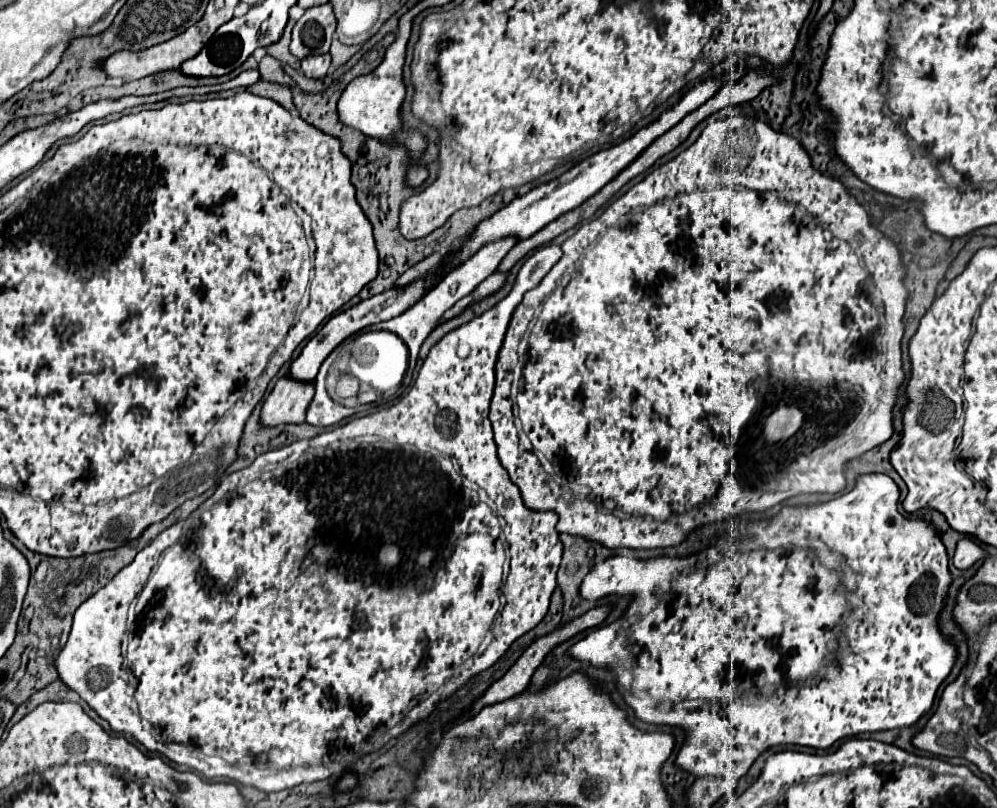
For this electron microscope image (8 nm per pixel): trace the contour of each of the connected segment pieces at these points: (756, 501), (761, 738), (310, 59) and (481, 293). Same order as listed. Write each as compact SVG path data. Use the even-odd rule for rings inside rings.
M733 115L733 117L729 117L729 119L723 119L723 121L713 121L713 123L709 123L709 125L707 125L707 127L705 127L705 129L703 129L703 133L701 133L701 137L699 137L699 139L697 139L697 141L695 141L695 143L693 143L693 145L691 145L691 147L687 147L687 149L685 149L685 151L681 151L681 153L679 153L679 155L677 155L677 157L675 157L675 159L671 159L671 161L667 161L667 163L665 163L665 165L661 165L661 167L659 167L659 169L655 169L655 171L653 171L653 173L649 173L649 175L647 175L647 177L645 177L645 179L643 179L643 181L639 181L639 183L637 183L637 185L633 185L633 187L631 187L631 189L629 189L629 191L627 191L627 193L625 193L625 195L621 195L621 197L617 197L617 199L615 199L615 201L613 201L613 203L611 203L611 205L609 205L609 207L607 207L607 211L603 211L603 213L601 213L601 217L597 217L597 219L593 219L593 221L589 221L589 223L585 223L585 225L581 225L581 227L579 227L579 231L577 231L577 233L575 233L575 235L573 235L573 237L569 237L569 239L567 239L567 241L565 241L565 243L563 243L563 245L561 245L561 249L563 249L563 257L561 257L561 259L559 259L559 263L557 263L557 265L555 265L555 267L553 267L553 269L551 269L551 271L549 271L549 277L547 277L547 275L545 275L545 279L543 279L543 283L541 283L541 287L535 287L535 289L533 289L533 291L527 291L527 293L525 293L525 299L523 299L523 301L521 301L521 305L519 305L519 307L517 307L517 311L515 311L515 313L513 313L513 323L509 323L509 331L507 331L507 335L505 335L505 347L501 347L501 355L499 355L499 363L517 363L517 351L519 351L519 343L521 343L521 337L523 337L523 335L525 335L525 333L527 333L527 327L529 327L529 323L531 323L531 319L533 319L533 315L539 315L539 317L537 317L537 321L535 321L535 325L533 325L533 329L531 329L531 337L529 337L529 359L527 359L527 363L525 363L525 365L523 365L523 377L521 377L521 381L519 381L519 395L517 395L517 405L519 405L519 419L521 419L521 423L523 423L523 429L525 429L525 433L527 433L527 437L529 437L529 439L531 439L531 443L533 443L533 449L535 449L535 451L539 451L539 453L543 453L543 457L545 457L545 459L547 459L547 461L549 461L549 463L551 463L551 465L553 465L553 469L555 469L555 471L557 471L557 473L555 473L555 477L557 477L557 483L559 483L559 485L561 485L561 487L559 487L559 485L557 485L557 483L555 483L555 479L553 479L553 477L551 477L551 475L547 475L547 473L545 473L545 469L543 469L543 467L541 467L541 463L539 463L539 459L538 459L538 458L537 458L537 456L536 456L536 455L535 455L535 454L534 454L534 453L533 453L533 452L532 452L532 451L530 451L530 450L527 450L527 451L523 451L523 452L521 452L521 448L520 448L520 445L521 445L521 440L519 440L519 423L520 423L520 422L519 422L519 420L518 420L518 418L517 418L517 415L516 415L516 412L515 412L515 410L514 410L514 403L513 403L513 401L511 401L511 385L513 385L513 375L497 375L497 385L495 385L495 395L493 395L493 399L491 399L491 413L489 413L489 419L491 419L491 423L493 423L493 433L495 433L495 443L497 443L497 449L499 449L499 461L501 461L501 465L503 465L503 467L505 467L505 469L507 469L507 473L509 473L509 477L511 477L511 481L513 481L513 483L515 483L515 485L517 485L517 487L519 487L519 491L521 491L521 495L523 495L523 497L525 497L525 493L523 493L523 491L527 491L527 499L525 499L525 505L529 505L529 509L535 509L535 511L557 511L557 515L559 515L559 533L569 533L569 535L581 535L581 537L587 537L587 539L593 539L593 541L599 541L599 543L603 543L603 545L605 545L605 547L611 547L611 549L617 549L617 547L629 547L629 549L655 549L655 547L669 547L669 545L677 545L677 543L681 543L681 541L683 541L683 539L685 539L685 535L687 535L687 533L689 533L689 531L691 531L691 529L695 529L695 527L699 527L699 525L703 525L703 523L711 523L711 521L723 521L723 520L725 520L725 519L727 519L727 518L729 518L729 517L735 517L735 516L740 516L740 517L745 517L745 518L750 518L750 519L759 519L759 518L761 518L761 517L762 517L762 516L761 516L761 513L762 513L762 512L765 512L765 511L767 511L767 510L769 510L769 509L771 509L771 508L773 508L773 507L778 507L778 505L780 505L780 504L781 504L781 503L782 503L782 502L784 502L784 501L785 501L785 500L787 500L787 497L795 497L795 496L798 496L798 495L801 495L801 494L813 494L813 493L816 493L816 494L822 494L822 493L837 493L837 491L841 491L841 489L843 489L843 487L845 487L845 486L846 486L846 479L845 479L845 474L844 474L844 471L845 471L845 468L844 468L844 466L845 466L845 463L847 463L847 461L849 461L849 459L854 459L854 458L856 458L856 457L857 457L857 455L861 455L861 453L865 453L865 451L869 451L869 449L873 449L873 447L877 447L877 445L879 445L879 443L883 443L883 441L887 441L887 439L889 439L889 437L891 437L891 435L893 435L893 415L891 415L891 409L893 409L893 405L895 405L895 391L897 391L897 387L899 387L899 385L901 385L901 381L903 381L903 371L901 371L901 337L903 337L903 323L901 323L901 317L903 317L903 313L905 313L905 299L907 299L907 291L905 291L905 287L903 287L903 273L905 273L905 271L903 271L903 263L901 263L901 255L899 255L899 249L897 249L897 247L895 247L895 243L893 243L893 241L891 241L891 239L887 239L887 237L883 237L883 235L881 235L881 233L879 233L879 231L877 231L877 229L875 229L875 227L873 227L873 225L871 225L871 221L869 221L869 217L867 217L867 213L865 213L865 209L863 209L863 207L861 207L861 205L859 205L859 203L857 203L857 201L855 201L855 199L853 199L853 197L851 197L851 195L849 195L849 193L847 193L847 189L845 189L845 187L843 187L843 183L839 183L839 181L837 181L837 179L831 179L831 177L829 177L829 175L821 175L821 173L819 173L819 171L815 171L815 169L813 169L813 167L811 167L811 159L809 159L809 155L807 155L807 153L805 153L805 149L803 149L803 147L801 147L801 145L799 145L799 143L797 143L797 141L795 141L795 139L793 139L793 137L787 137L787 135L781 135L781 133L777 133L777 131L773 131L773 129L771 129L771 127L769 127L769 125L767 125L767 123L763 123L763 121L755 121L755 119L749 119L749 117L741 117L741 115ZM797 297L801 297L801 315L797 315L797 305L795 305L795 303L797 303ZM881 305L883 305L883 313L885 313L885 319L887 319L887 333L885 333L885 319L881 319ZM781 405L793 405L793 407L799 407L799 409L801 409L801 411L803 411L803 413L805 413L805 421L803 421L803 425L801 425L801 431L799 431L799 433L795 433L795 437L793 437L793 441L791 441L791 447L787 447L787 443L777 443L777 447L775 447L775 445L769 445L769 443L765 443L765 441L763 441L763 423L765 423L765 419L767 419L767 417L769 417L769 415L771 415L771 413L773 413L773 411L775 411L775 409L777 409L777 407L781 407ZM773 459L777 459L777 461L781 461L781 463L785 463L785 465L781 465L781 467L779 467L779 473L777 473L777 471L773 471L773 467L777 467L777 465L775 465L775 461L773 461Z
M865 473L865 475L859 475L859 477L857 477L857 483L855 483L855 487L853 487L849 493L845 493L845 495L841 495L839 499L831 499L831 501L825 501L825 503L817 503L817 505L797 507L784 506L778 515L772 517L774 519L750 521L750 535L754 535L750 536L750 553L745 553L745 551L737 549L737 551L735 551L735 555L731 557L734 543L731 541L729 536L727 536L707 547L705 551L699 551L699 553L695 553L695 555L687 555L687 557L667 557L667 555L663 555L663 557L641 560L633 559L633 557L625 557L625 555L611 555L611 557L603 559L601 563L595 563L595 565L589 569L589 573L585 575L585 579L581 581L581 587L579 587L579 593L581 593L581 597L583 597L583 599L589 599L589 601L597 601L597 599L601 599L601 597L609 597L609 595L630 595L632 597L632 601L629 605L629 609L626 610L623 617L619 618L612 624L603 625L600 628L593 629L589 635L587 635L584 639L581 639L579 643L575 643L573 647L569 647L565 655L567 655L567 657L571 657L571 659L575 659L575 661L589 663L589 665L593 665L593 667L598 666L605 667L605 669L613 669L615 675L617 676L617 688L621 694L630 691L630 687L631 693L645 691L647 695L623 695L623 699L625 699L625 703L627 703L627 705L633 709L633 713L635 713L635 717L637 717L637 719L641 719L641 721L645 721L645 723L653 723L653 725L675 725L675 727L685 730L685 735L687 735L687 737L685 737L685 743L683 743L683 747L681 747L681 749L679 749L679 753L677 753L675 767L679 767L679 769L683 769L683 771L691 773L693 777L731 777L731 779L735 779L735 781L737 781L739 777L743 777L743 775L749 771L749 767L753 765L753 761L755 761L755 759L757 759L757 757L759 757L759 755L761 755L765 749L769 749L769 747L775 747L775 745L805 745L805 747L815 747L815 749L827 749L827 747L831 747L835 741L839 741L839 739L845 739L845 737L853 737L853 735L859 735L859 733L873 733L873 731L887 731L887 729L903 729L903 727L911 727L911 725L915 725L915 723L917 723L917 721L919 721L923 715L927 715L927 713L931 711L931 707L933 707L933 701L935 701L935 693L937 693L939 685L945 681L945 677L951 673L951 669L953 669L953 665L955 665L955 661L957 661L957 645L955 645L955 641L953 641L951 637L943 635L943 633L941 633L941 629L939 629L939 615L941 615L941 611L943 611L943 607L945 607L945 601L947 601L947 595L949 595L949 585L951 585L951 573L949 573L949 557L947 557L947 549L945 549L945 545L943 545L943 541L941 541L941 533L939 533L939 531L933 527L933 523L931 523L931 521L927 521L927 519L921 519L921 517L903 517L903 515L899 513L899 509L897 509L899 489L897 489L895 481L893 481L889 475L883 475L883 473ZM840 555L845 555L845 562L840 562ZM833 658L835 658L836 662L839 664L837 669L833 669L831 665L827 665L827 659ZM653 699L655 699L655 701L657 701L657 703L659 703L663 709L671 709L673 705L677 705L677 703L685 703L685 701L692 702L687 703L687 706L690 707L687 707L684 704L683 707L675 707L673 711L661 711L661 707L657 707L657 703L653 703Z
M325 53L325 55L307 55L303 61L301 61L301 71L307 75L307 77L323 77L327 75L329 71L329 65L331 65L331 55Z
M493 273L491 277L487 277L487 279L485 279L469 297L465 297L465 299L459 301L451 311L447 311L445 317L441 319L441 323L447 321L447 319L451 319L451 317L455 317L455 315L459 315L459 313L461 313L465 307L469 307L471 303L475 303L475 301L479 301L479 299L491 295L493 291L497 291L497 289L503 285L503 281L505 281L505 275L501 275L501 273Z

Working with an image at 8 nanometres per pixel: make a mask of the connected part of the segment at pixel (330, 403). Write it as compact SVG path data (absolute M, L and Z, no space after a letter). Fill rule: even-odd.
M327 365L319 371L317 379L315 379L315 397L309 405L309 411L307 411L307 423L311 425L317 425L317 427L329 427L329 425L335 425L339 423L341 419L349 417L351 415L351 407L345 407L345 405L339 405L335 403L329 393L327 393L327 387L325 387L325 377L327 377Z

